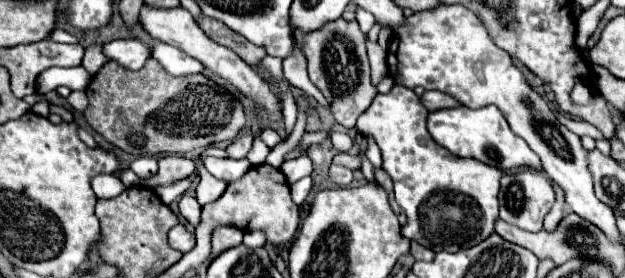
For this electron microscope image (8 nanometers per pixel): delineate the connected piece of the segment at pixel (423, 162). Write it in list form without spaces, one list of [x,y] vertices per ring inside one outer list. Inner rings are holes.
[[[394,86],[390,94],[378,94],[372,100],[370,108],[358,118],[356,126],[364,126],[362,134],[372,134],[382,150],[382,168],[394,180],[396,202],[406,214],[406,226],[402,226],[402,234],[410,240],[416,240],[424,248],[430,248],[432,252],[458,252],[472,248],[494,232],[494,224],[498,220],[498,190],[504,170],[482,164],[480,160],[454,156],[444,146],[436,144],[426,130],[426,114],[428,110],[414,90]]]

